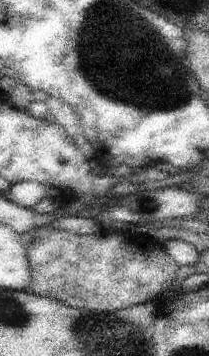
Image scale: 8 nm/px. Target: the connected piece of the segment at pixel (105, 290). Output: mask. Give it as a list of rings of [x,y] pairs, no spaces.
[[[100,227],[98,233],[84,237],[76,235],[72,231],[64,229],[44,229],[42,235],[34,237],[30,249],[28,249],[28,261],[32,269],[32,283],[30,283],[30,293],[40,295],[40,297],[50,297],[58,299],[60,303],[74,307],[74,309],[84,309],[92,313],[114,313],[120,309],[130,309],[134,305],[142,305],[146,301],[160,301],[162,293],[170,293],[172,289],[178,287],[178,281],[186,271],[164,253],[164,245],[158,243],[152,237],[146,237],[142,233],[134,231],[122,231],[122,229],[106,229]]]

